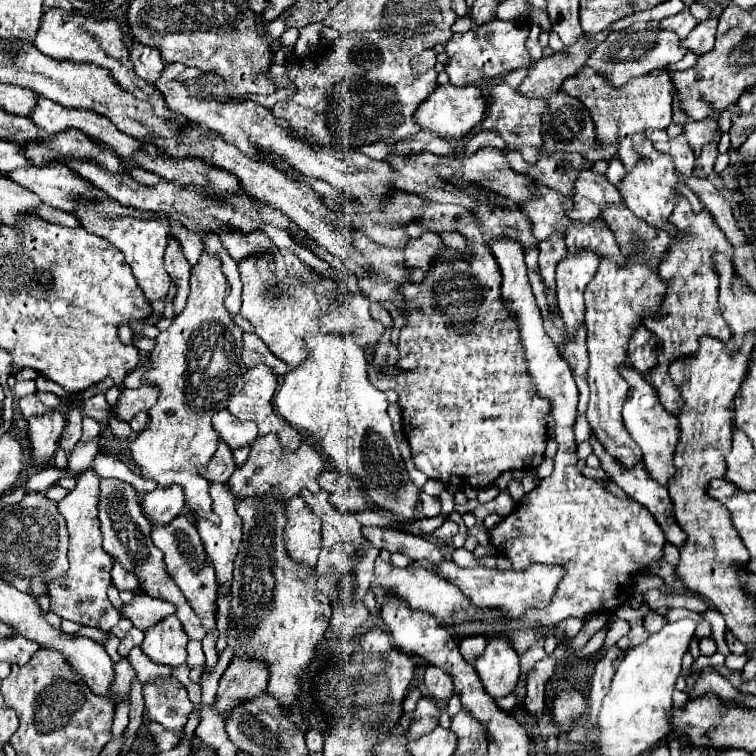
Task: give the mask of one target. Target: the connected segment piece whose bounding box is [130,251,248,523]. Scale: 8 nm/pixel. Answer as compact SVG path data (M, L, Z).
M204 251L200 261L192 267L190 295L184 311L156 337L152 369L144 373L144 383L156 383L160 387L160 397L148 411L150 425L130 447L144 477L158 481L160 487L172 483L184 487L186 507L182 515L190 521L194 521L196 513L212 523L218 521L216 513L212 513L212 499L208 495L210 483L198 473L198 469L208 465L220 441L212 427L212 415L224 409L228 399L240 391L248 369L242 361L242 329L234 325L232 315L224 307L228 291L230 283L222 273L222 261L218 255Z

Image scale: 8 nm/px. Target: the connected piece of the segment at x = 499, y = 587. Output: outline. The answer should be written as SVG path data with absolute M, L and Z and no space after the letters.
M444 561L440 567L444 579L456 583L464 595L470 597L472 605L476 605L478 609L506 609L510 613L512 619L522 619L524 613L528 609L544 609L546 605L550 605L554 593L556 593L556 585L562 581L562 577L566 575L562 565L544 565L544 563L534 563L528 569L522 571L498 571L498 569L488 569L488 567L458 567L454 565L454 561Z

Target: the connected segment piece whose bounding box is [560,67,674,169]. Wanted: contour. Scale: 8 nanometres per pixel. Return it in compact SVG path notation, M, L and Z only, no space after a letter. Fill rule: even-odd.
M584 67L584 71L564 79L562 87L564 93L580 99L598 129L598 139L602 143L620 141L620 149L616 157L624 163L626 169L632 169L636 163L636 151L632 149L630 137L634 133L644 133L648 129L666 129L672 123L672 99L674 99L674 85L670 81L670 71L662 69L658 75L646 75L646 77L634 77L628 83L616 87L610 79L606 79L602 73Z

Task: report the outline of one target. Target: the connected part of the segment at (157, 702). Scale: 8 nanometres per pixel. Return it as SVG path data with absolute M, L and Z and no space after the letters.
M178 679L154 681L152 685L144 685L142 695L150 719L162 723L182 739L182 727L188 721L188 713L194 709L184 685Z

